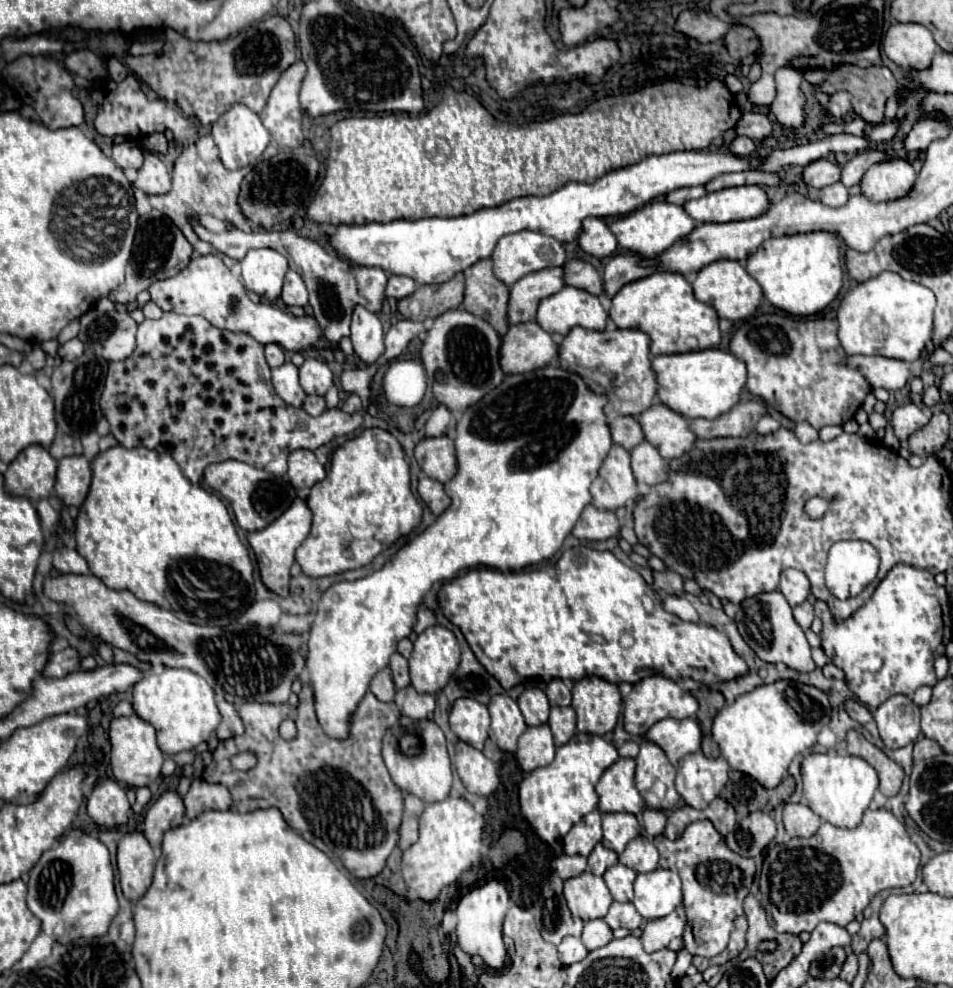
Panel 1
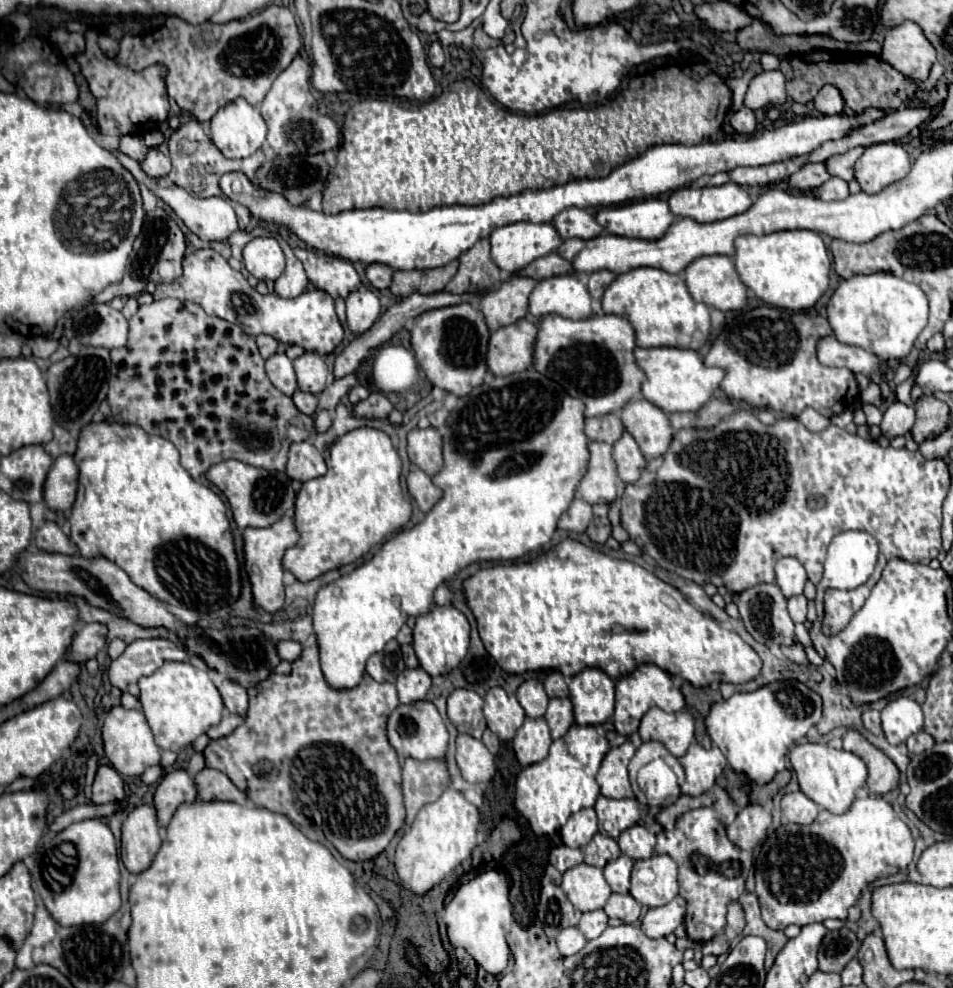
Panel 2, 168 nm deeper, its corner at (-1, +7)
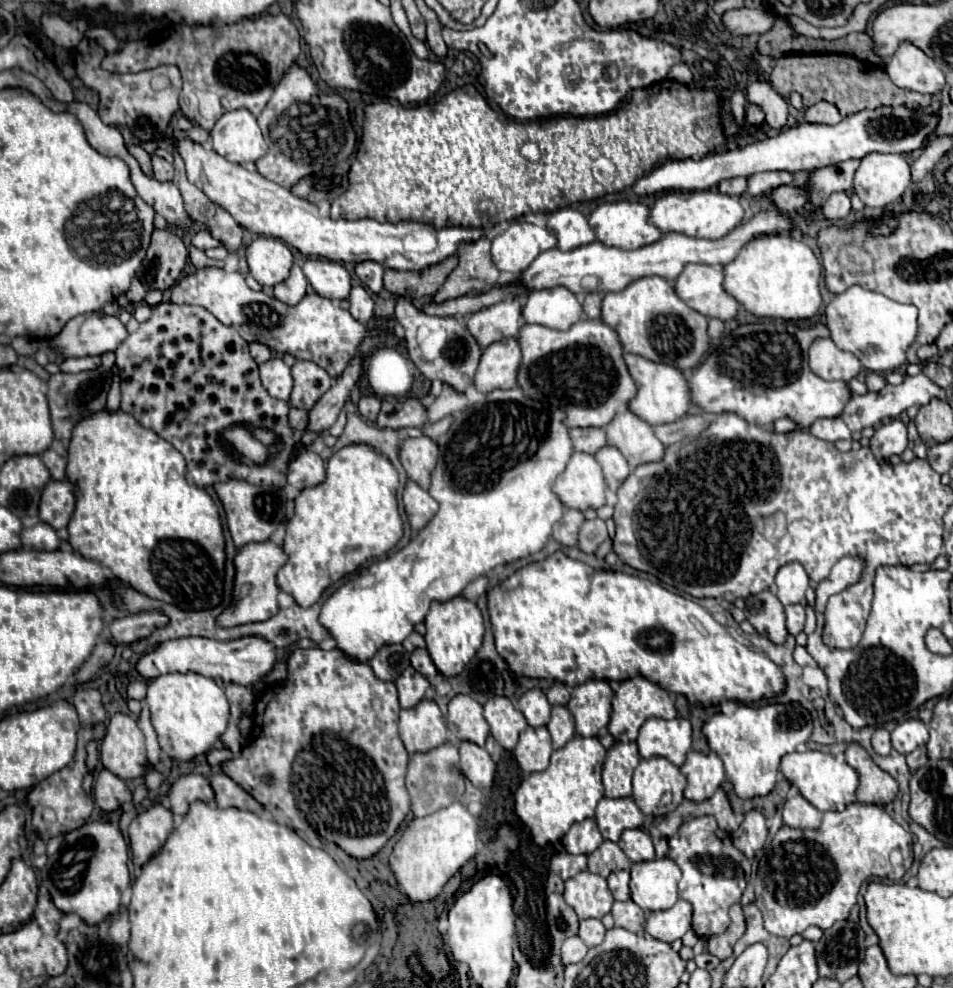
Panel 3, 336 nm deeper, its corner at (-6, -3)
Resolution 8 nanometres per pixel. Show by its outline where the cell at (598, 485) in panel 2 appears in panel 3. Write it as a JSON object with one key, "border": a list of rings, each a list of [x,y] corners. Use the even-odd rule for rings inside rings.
{"border":[[[574,452],[564,472],[554,482],[554,494],[558,496],[558,500],[562,500],[562,506],[576,510],[596,510],[604,506],[606,488],[608,486],[602,476],[600,464],[594,460],[594,456],[584,452]]]}

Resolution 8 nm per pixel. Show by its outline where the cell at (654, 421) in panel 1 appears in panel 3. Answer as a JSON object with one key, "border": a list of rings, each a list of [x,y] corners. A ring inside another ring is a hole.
{"border":[[[620,410],[614,420],[606,424],[606,438],[610,440],[610,446],[618,448],[626,456],[630,468],[662,460],[664,446],[654,436],[652,426],[630,410]]]}

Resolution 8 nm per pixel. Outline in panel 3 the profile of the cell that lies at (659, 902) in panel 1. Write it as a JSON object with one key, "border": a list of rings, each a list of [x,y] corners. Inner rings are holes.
{"border":[[[654,858],[632,864],[630,876],[630,898],[642,910],[666,910],[676,904],[676,886],[682,872],[674,860]]]}

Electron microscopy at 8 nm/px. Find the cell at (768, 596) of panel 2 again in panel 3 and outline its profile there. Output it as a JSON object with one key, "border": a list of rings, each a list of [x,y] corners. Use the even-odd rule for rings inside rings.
{"border":[[[762,590],[754,596],[748,596],[744,612],[748,622],[756,628],[758,634],[762,636],[768,634],[768,638],[776,644],[782,644],[786,640],[788,630],[784,606],[770,590]]]}

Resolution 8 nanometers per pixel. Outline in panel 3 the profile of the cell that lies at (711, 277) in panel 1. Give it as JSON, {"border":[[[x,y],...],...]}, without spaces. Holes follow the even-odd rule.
{"border":[[[688,264],[674,280],[674,292],[704,316],[730,320],[738,312],[738,302],[724,290],[722,280],[722,266]]]}

